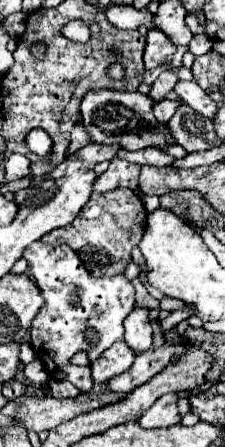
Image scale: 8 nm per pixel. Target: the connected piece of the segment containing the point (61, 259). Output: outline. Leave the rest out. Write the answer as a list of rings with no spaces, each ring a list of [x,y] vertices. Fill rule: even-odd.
[[[41,240],[33,242],[25,248],[23,258],[29,262],[31,276],[45,298],[45,304],[37,312],[31,324],[31,346],[37,358],[43,362],[45,370],[53,380],[69,380],[81,392],[89,392],[93,388],[91,380],[91,362],[99,358],[103,350],[113,346],[117,340],[123,340],[125,334],[125,318],[135,308],[135,288],[127,282],[125,276],[119,278],[93,278],[81,266],[81,260],[69,246],[53,246],[43,244]],[[91,326],[99,332],[97,346],[89,346],[83,338],[83,330]],[[85,350],[89,356],[87,366],[71,364],[71,358]]]

